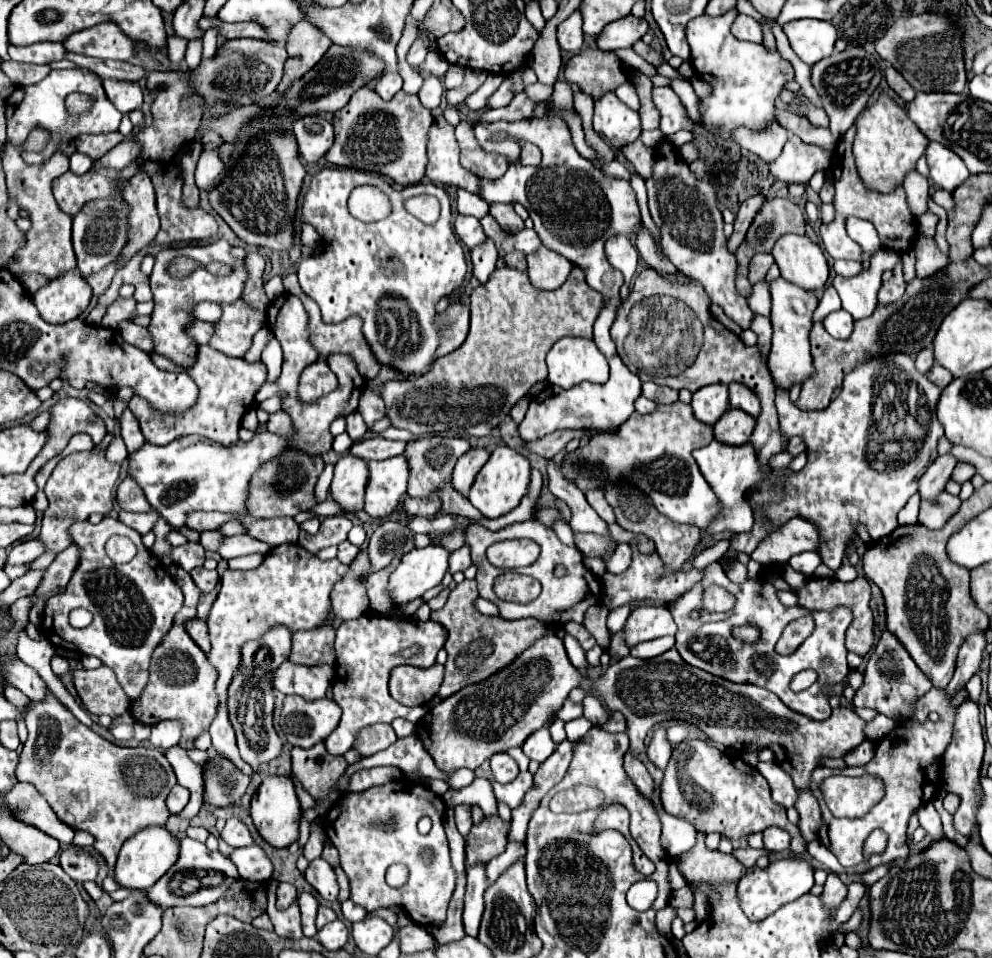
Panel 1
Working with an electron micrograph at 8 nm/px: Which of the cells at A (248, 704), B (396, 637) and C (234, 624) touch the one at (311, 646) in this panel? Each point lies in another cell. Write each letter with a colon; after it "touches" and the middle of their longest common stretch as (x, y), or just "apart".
A: touches (290, 645)
B: touches (334, 647)
C: touches (312, 628)

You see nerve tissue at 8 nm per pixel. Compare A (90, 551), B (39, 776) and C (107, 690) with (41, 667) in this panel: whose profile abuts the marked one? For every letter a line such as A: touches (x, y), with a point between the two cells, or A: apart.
A: touches (49, 641)
B: touches (68, 710)
C: touches (84, 708)

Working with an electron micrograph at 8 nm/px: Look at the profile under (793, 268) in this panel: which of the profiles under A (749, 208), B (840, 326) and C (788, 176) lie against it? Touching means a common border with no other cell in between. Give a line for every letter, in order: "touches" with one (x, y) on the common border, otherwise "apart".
A: apart
B: apart
C: apart

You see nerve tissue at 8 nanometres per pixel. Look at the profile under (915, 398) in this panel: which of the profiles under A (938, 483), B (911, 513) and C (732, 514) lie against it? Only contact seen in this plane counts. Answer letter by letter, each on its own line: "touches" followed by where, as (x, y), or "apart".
A: touches (925, 472)
B: touches (903, 506)
C: touches (750, 504)

